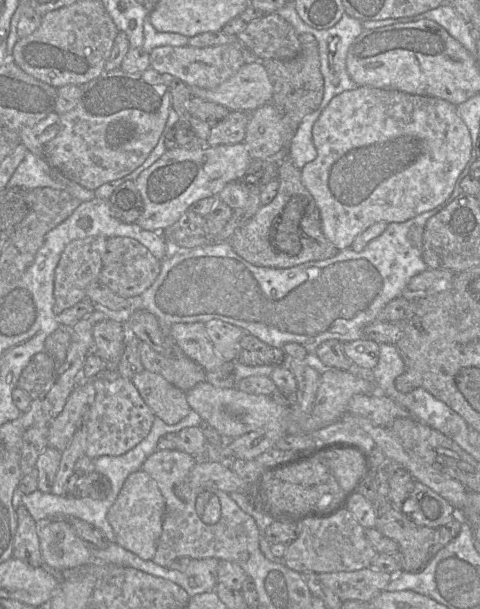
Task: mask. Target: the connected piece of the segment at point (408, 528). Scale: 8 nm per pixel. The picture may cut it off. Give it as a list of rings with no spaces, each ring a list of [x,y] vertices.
[[[391,503],[377,505],[376,529],[394,540],[403,557],[403,571],[420,572],[432,558],[437,529],[414,523]]]

